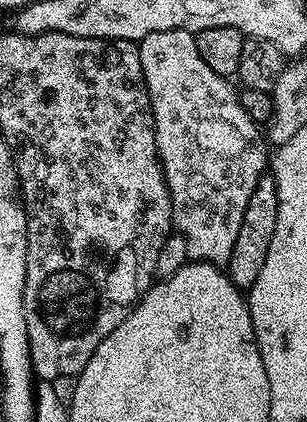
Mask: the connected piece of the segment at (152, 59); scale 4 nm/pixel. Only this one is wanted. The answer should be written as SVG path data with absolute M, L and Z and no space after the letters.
M181 28L180 30L160 30L145 36L138 44L140 54L140 66L144 70L144 82L146 93L150 99L149 112L154 119L154 133L156 134L156 150L158 151L158 163L162 165L162 173L168 186L168 194L172 202L172 224L176 232L185 238L187 242L187 254L189 259L203 264L217 264L219 266L229 265L232 246L236 246L236 234L240 234L240 222L244 222L244 210L248 210L248 198L252 198L252 190L260 182L260 178L268 168L268 144L264 139L263 129L260 124L253 120L244 110L239 100L239 93L236 88L230 85L227 77L216 74L204 58L200 58L200 50L194 41L195 33Z

